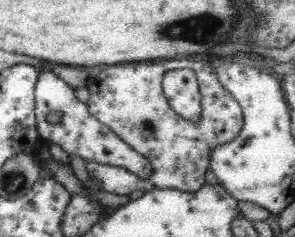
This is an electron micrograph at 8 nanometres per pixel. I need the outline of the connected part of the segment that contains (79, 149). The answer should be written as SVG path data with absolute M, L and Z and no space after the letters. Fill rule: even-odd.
M52 71L39 73L34 87L34 114L36 115L36 128L38 137L46 144L58 145L68 155L76 155L85 161L95 161L99 164L120 166L127 168L139 178L149 178L151 167L149 160L137 154L114 131L97 121L88 110L87 104L79 101L74 94L74 89ZM49 111L61 111L60 122L51 123L47 120Z

